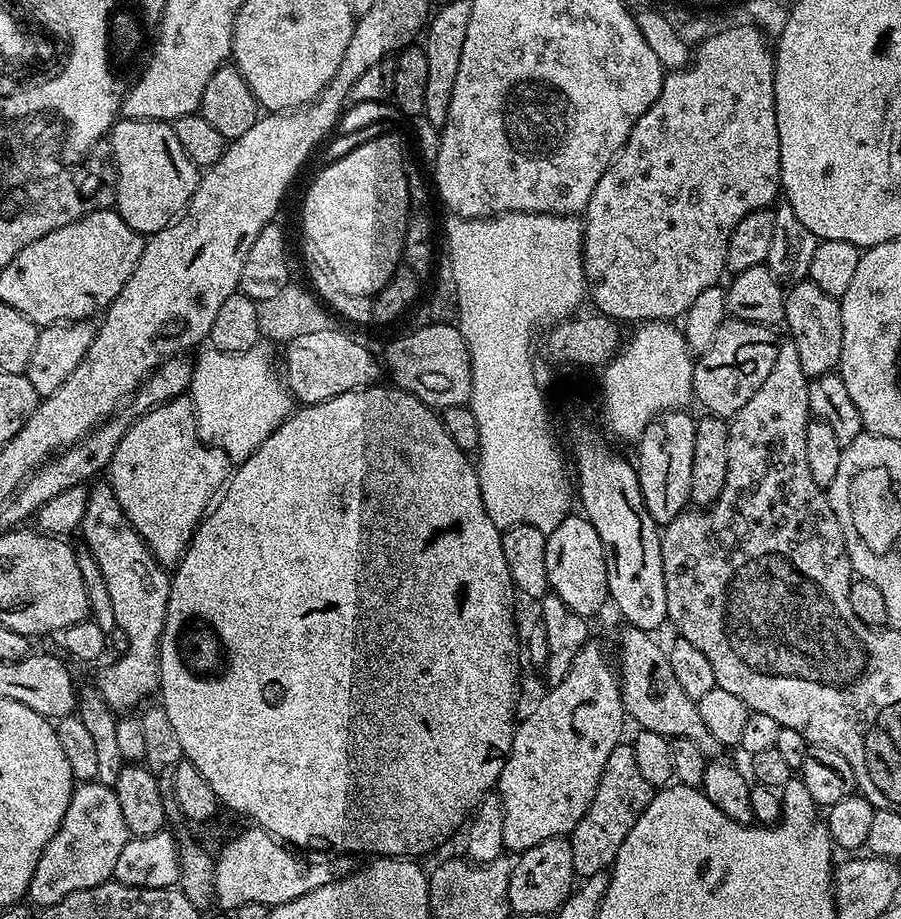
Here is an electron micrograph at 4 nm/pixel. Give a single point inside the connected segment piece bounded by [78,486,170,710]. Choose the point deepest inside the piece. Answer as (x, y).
(138, 584)

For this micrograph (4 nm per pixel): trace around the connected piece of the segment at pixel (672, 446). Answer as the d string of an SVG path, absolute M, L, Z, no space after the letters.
M684 410L660 413L646 426L646 430L642 430L634 444L634 467L642 490L644 508L650 514L650 518L660 526L678 518L678 514L685 511L690 504L688 495L692 489L690 470L694 470L696 420L688 417L688 414Z

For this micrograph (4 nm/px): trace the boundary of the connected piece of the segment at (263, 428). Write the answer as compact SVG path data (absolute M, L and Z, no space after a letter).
M208 346L192 365L190 399L196 411L196 432L205 444L221 448L232 462L250 458L294 408L293 397L262 349L223 352Z

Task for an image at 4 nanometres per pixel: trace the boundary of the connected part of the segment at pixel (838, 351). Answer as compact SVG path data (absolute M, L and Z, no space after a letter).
M803 280L791 285L784 293L784 319L788 324L790 342L798 350L798 362L802 362L802 374L808 377L825 376L828 372L836 372L842 358L842 310L837 297L826 294L822 286L818 286L813 280Z

